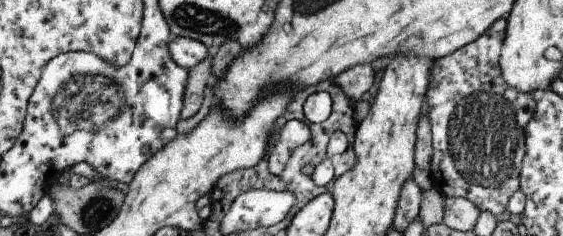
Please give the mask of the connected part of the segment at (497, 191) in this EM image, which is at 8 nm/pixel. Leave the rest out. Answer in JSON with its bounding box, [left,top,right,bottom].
[424,18,536,217]

